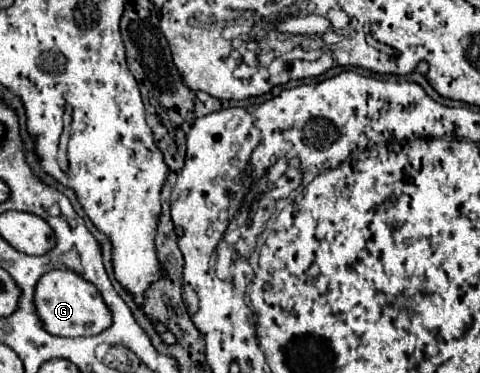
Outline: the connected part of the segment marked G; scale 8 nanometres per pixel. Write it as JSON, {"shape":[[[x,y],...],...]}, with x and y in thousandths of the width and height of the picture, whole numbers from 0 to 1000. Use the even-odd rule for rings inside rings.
{"shape":[[[108,721],[88,737],[75,764],[75,834],[92,866],[92,882],[125,903],[204,898],[233,871],[233,834],[208,796],[208,780],[150,721]],[[179,866],[192,866],[192,877],[179,882]]]}

